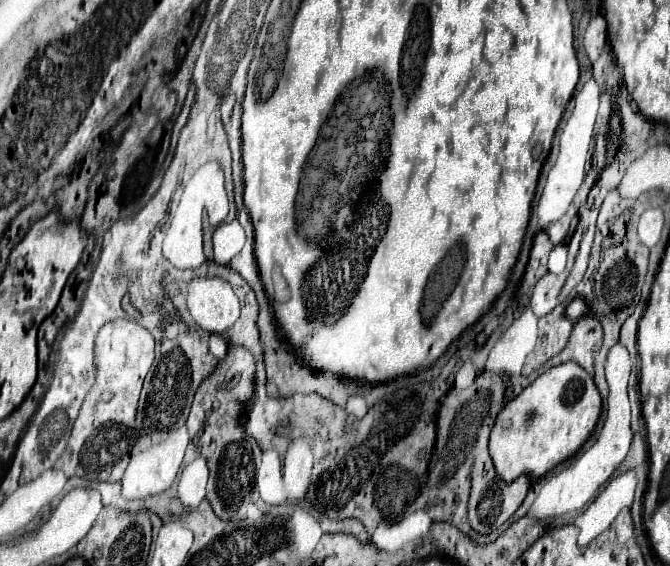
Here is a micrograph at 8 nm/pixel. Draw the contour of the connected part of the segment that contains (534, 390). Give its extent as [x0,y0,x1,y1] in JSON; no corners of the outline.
[489,363,603,483]

